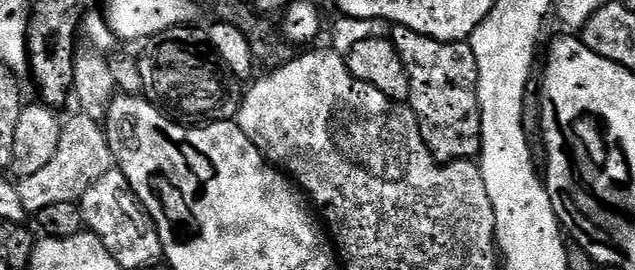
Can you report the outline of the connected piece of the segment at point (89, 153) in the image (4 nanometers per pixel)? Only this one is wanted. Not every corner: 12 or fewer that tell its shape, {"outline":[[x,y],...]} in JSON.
{"outline":[[76,112],[46,168],[19,179],[22,208],[79,203],[113,169],[107,133]]}

